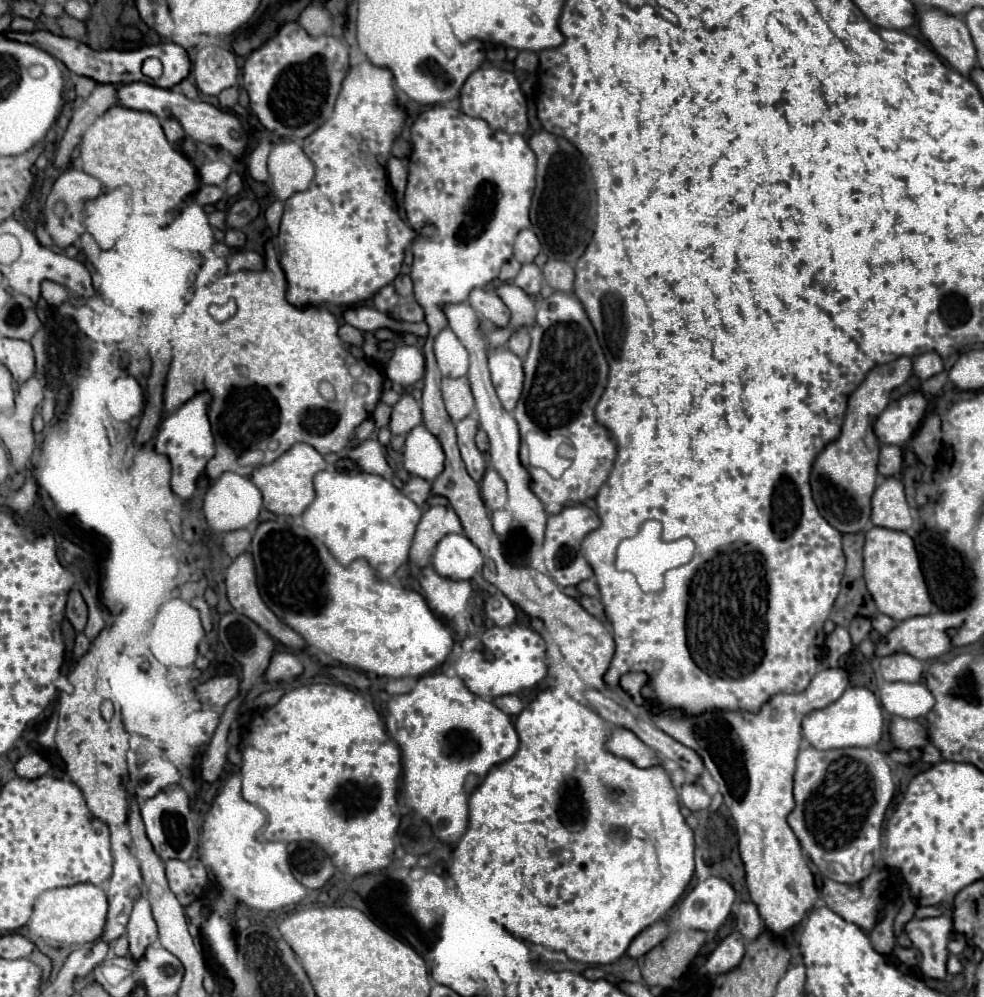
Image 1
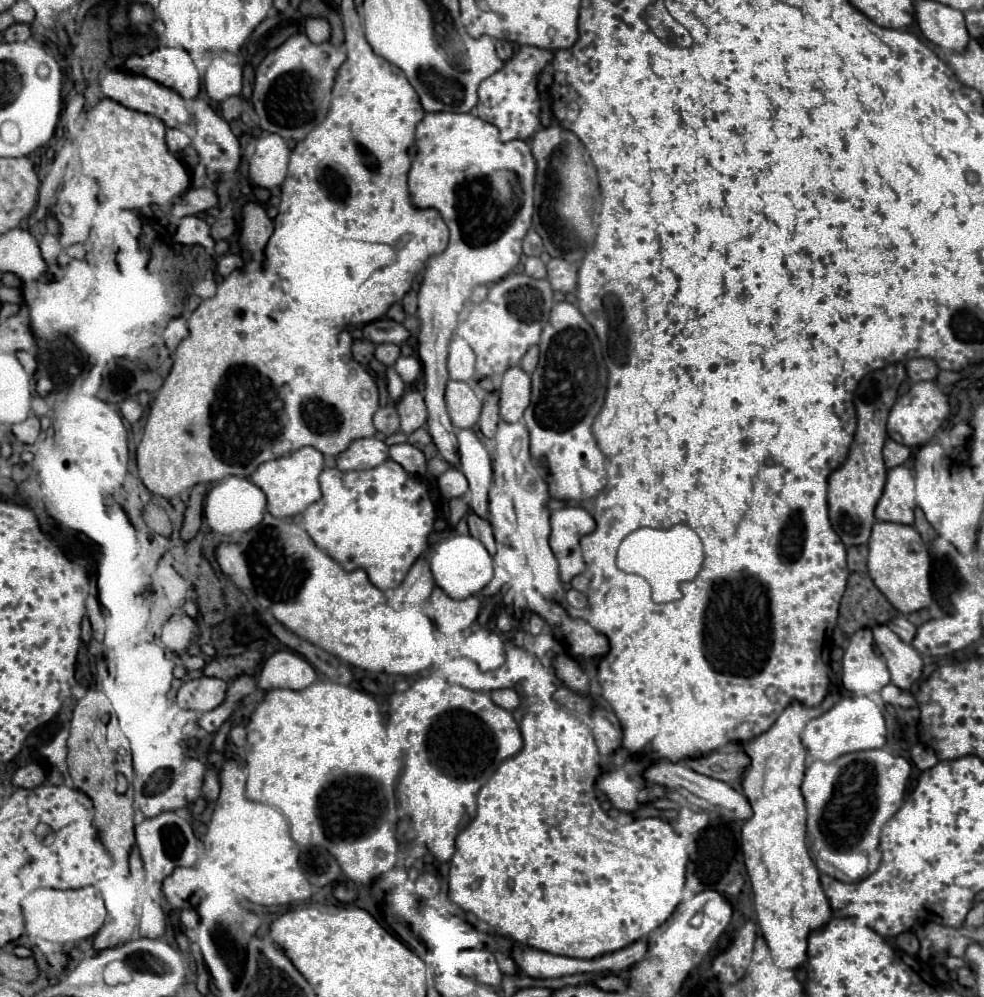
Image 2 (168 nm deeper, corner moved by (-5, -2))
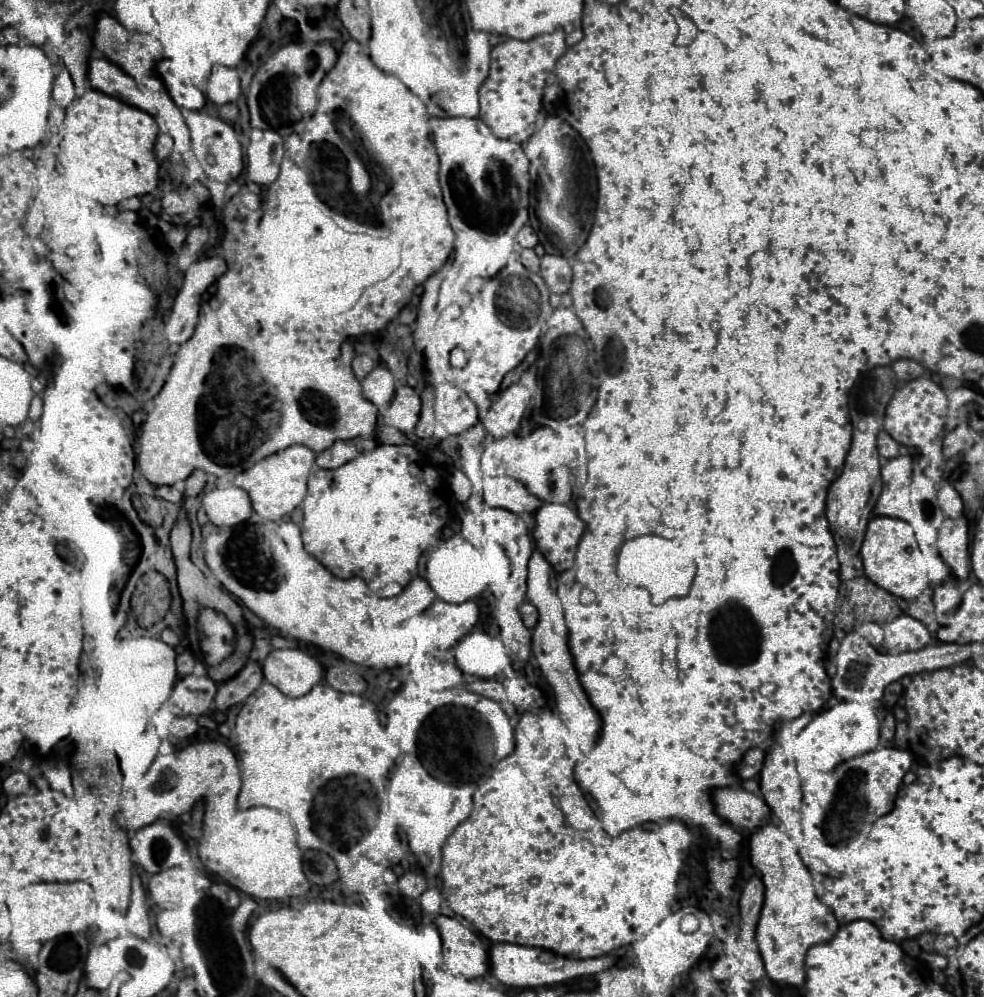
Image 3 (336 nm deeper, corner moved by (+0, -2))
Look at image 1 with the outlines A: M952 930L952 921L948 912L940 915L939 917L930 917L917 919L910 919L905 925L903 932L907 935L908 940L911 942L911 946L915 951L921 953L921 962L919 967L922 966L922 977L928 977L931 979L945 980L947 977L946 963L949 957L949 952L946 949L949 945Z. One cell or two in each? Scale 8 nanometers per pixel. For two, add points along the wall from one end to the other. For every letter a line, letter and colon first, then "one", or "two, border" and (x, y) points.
A: one

